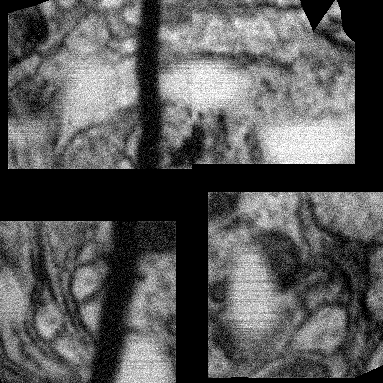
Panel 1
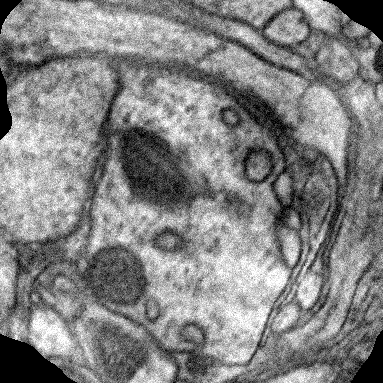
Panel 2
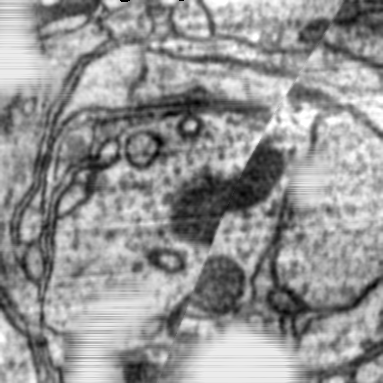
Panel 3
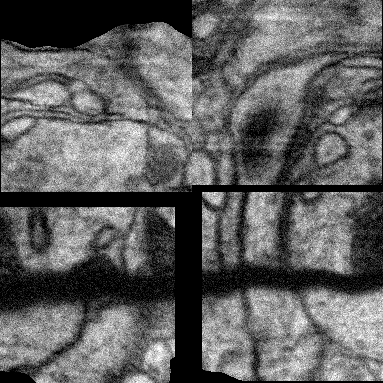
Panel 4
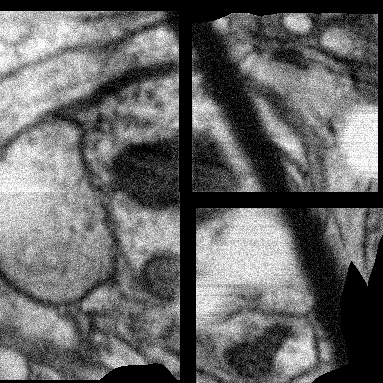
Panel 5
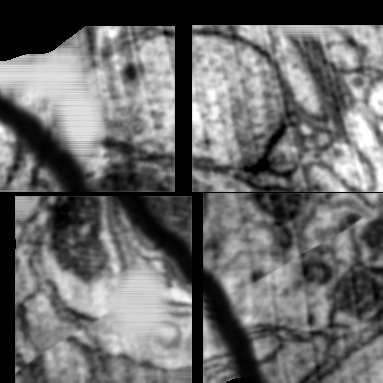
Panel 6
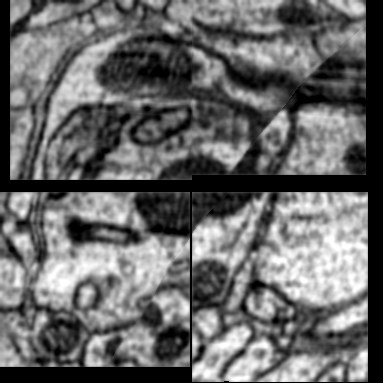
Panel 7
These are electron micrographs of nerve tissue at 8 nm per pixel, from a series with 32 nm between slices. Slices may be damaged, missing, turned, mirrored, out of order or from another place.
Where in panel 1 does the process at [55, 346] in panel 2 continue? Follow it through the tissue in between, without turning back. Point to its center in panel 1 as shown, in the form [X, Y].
[326, 328]

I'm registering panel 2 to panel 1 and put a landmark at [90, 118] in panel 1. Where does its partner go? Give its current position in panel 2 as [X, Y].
[318, 139]

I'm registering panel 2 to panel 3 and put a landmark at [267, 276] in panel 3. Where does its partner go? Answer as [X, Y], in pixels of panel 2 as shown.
[78, 240]

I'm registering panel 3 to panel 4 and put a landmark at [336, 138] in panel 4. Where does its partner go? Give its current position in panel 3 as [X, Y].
[131, 150]

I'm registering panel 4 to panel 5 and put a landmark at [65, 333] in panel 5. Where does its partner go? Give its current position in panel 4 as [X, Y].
[115, 320]

